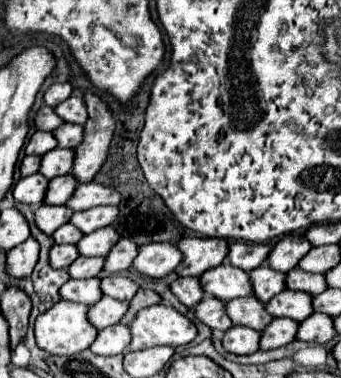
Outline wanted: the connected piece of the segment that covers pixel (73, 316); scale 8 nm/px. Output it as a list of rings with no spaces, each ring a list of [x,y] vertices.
[[[62,299],[38,315],[34,327],[38,347],[52,355],[74,355],[88,349],[96,341],[98,329],[90,325],[86,309],[88,305]]]

